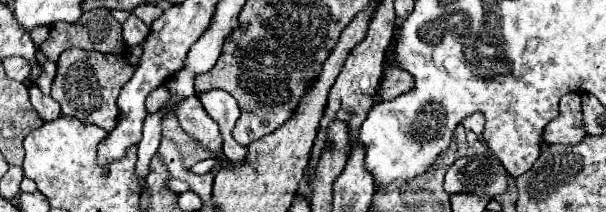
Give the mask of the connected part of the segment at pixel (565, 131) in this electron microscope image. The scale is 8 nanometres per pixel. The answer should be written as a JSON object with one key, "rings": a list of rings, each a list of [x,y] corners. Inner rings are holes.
{"rings":[[[566,94],[560,98],[560,116],[544,130],[544,142],[550,144],[578,144],[586,136],[580,110],[580,94]]]}

